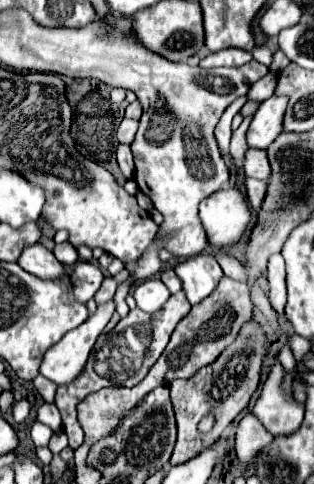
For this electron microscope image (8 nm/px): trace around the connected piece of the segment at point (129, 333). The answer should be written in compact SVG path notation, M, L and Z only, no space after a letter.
M180 290L170 296L166 306L162 310L158 310L158 314L152 314L150 318L146 318L146 312L134 308L134 310L130 310L130 314L126 318L122 318L116 324L114 330L110 330L108 334L102 334L98 338L82 374L70 386L58 386L58 390L56 390L54 404L58 406L58 410L62 414L62 426L68 436L70 448L76 450L84 442L84 432L77 419L76 404L80 400L84 400L90 392L96 392L106 386L128 386L128 388L136 386L148 374L150 366L158 360L158 356L162 354L162 350L166 348L166 344L170 340L172 330L188 312L190 312L190 302L186 302L186 296Z

